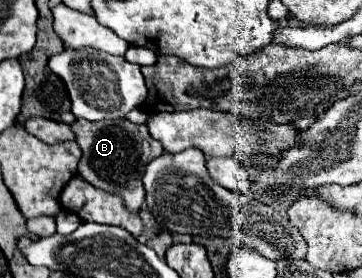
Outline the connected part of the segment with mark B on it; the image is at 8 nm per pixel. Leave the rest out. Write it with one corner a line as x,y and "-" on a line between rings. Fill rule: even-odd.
76,120
72,124
76,134
76,142
82,148
82,160
78,166
78,174
90,182
92,186
122,196
126,208
138,212
144,202
144,186
142,174
150,160
164,154
162,144
154,140
144,124
134,124
130,120
102,120
102,122
88,122

